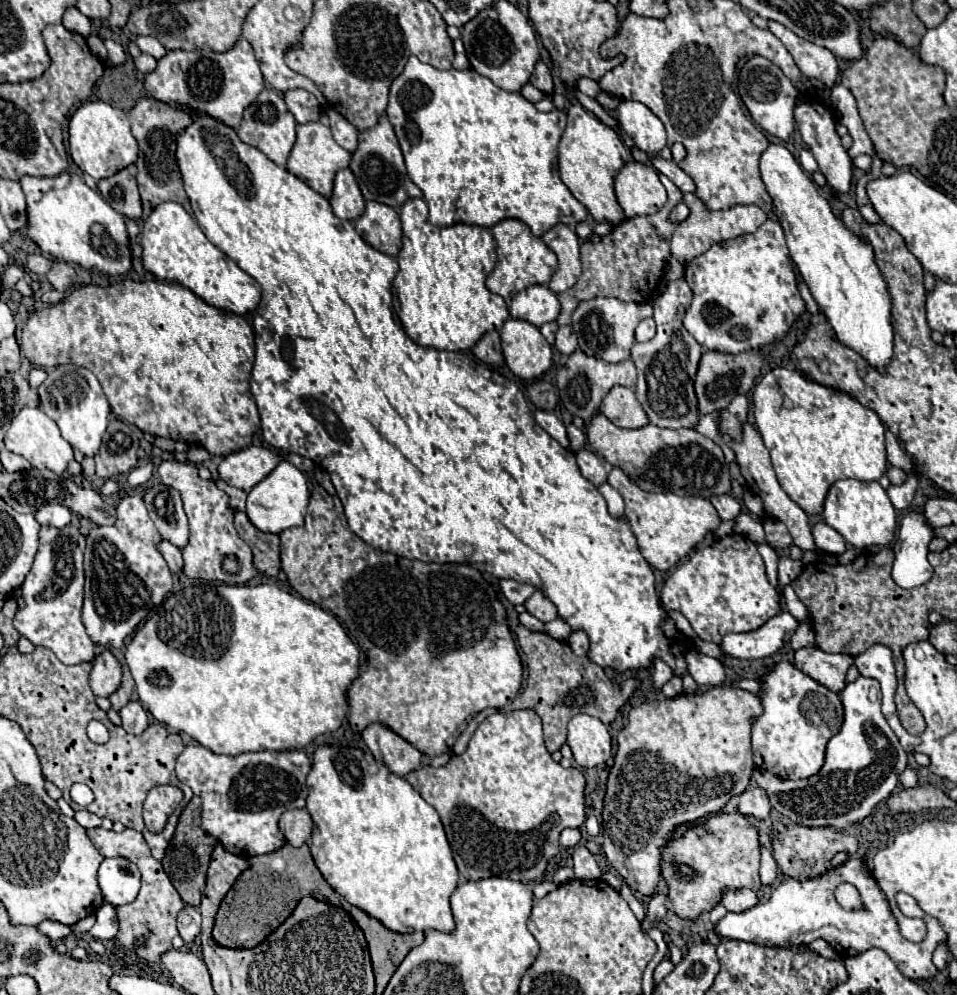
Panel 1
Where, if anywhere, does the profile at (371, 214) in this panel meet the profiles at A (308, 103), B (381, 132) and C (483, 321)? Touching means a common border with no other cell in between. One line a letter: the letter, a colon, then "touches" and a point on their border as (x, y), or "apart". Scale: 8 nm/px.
A: apart
B: touches (383, 203)
C: touches (402, 233)

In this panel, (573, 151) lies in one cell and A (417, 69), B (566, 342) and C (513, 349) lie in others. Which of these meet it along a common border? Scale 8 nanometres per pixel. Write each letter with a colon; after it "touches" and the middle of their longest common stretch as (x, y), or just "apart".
A: touches (559, 171)
B: apart
C: apart

